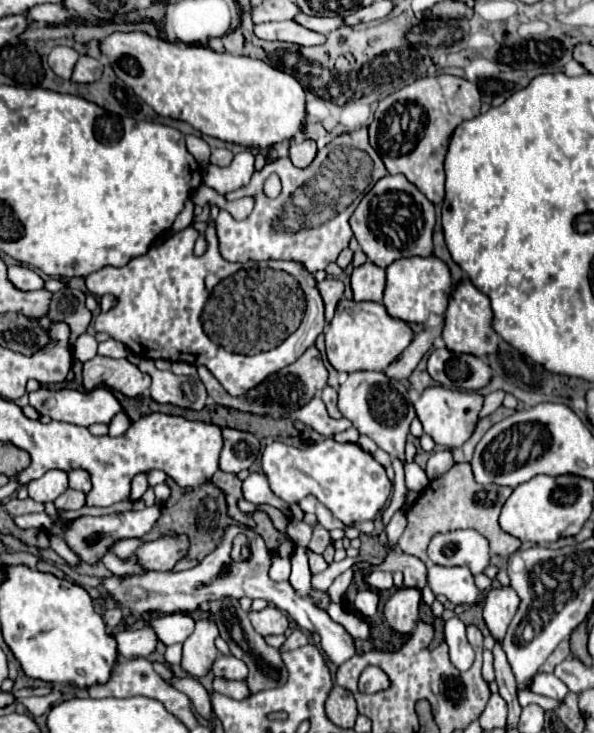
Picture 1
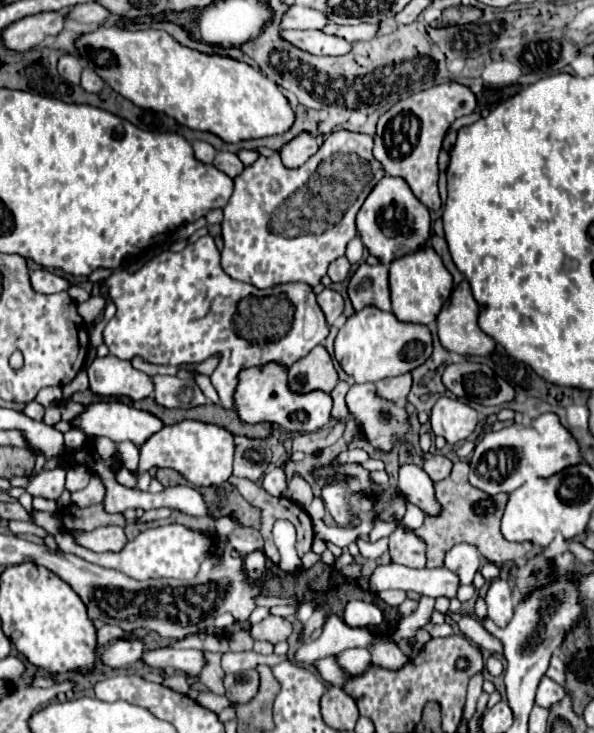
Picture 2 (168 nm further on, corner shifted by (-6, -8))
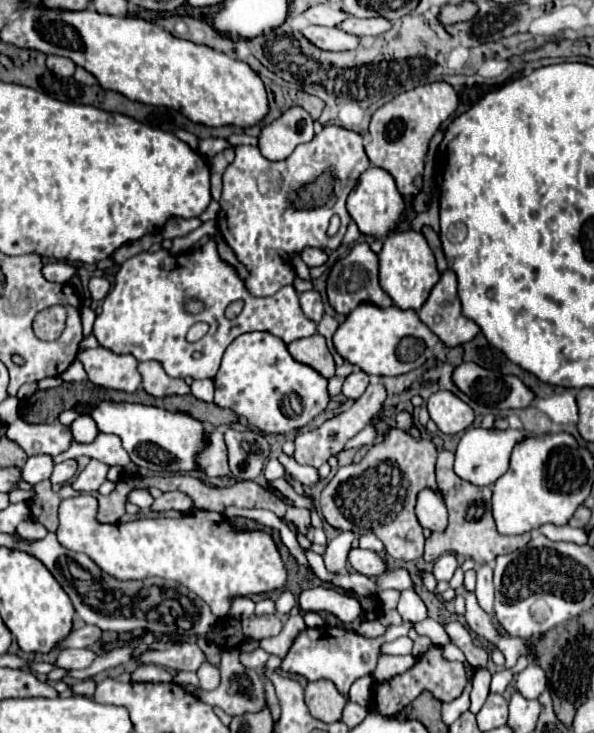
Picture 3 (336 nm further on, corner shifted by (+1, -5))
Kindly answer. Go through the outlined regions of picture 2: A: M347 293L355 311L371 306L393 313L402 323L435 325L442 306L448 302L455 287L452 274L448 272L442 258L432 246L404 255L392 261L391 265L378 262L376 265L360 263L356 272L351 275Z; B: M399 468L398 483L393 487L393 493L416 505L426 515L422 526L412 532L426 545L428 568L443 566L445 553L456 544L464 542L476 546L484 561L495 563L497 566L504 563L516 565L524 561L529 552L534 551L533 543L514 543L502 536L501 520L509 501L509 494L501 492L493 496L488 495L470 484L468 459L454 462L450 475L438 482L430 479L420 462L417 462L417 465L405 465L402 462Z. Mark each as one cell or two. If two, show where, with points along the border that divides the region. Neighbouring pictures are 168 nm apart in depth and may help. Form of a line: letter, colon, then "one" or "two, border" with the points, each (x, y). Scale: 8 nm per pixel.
A: two, border (389, 266), (388, 287), (391, 311)
B: two, border (435, 482), (434, 495), (440, 510), (435, 515), (426, 516)

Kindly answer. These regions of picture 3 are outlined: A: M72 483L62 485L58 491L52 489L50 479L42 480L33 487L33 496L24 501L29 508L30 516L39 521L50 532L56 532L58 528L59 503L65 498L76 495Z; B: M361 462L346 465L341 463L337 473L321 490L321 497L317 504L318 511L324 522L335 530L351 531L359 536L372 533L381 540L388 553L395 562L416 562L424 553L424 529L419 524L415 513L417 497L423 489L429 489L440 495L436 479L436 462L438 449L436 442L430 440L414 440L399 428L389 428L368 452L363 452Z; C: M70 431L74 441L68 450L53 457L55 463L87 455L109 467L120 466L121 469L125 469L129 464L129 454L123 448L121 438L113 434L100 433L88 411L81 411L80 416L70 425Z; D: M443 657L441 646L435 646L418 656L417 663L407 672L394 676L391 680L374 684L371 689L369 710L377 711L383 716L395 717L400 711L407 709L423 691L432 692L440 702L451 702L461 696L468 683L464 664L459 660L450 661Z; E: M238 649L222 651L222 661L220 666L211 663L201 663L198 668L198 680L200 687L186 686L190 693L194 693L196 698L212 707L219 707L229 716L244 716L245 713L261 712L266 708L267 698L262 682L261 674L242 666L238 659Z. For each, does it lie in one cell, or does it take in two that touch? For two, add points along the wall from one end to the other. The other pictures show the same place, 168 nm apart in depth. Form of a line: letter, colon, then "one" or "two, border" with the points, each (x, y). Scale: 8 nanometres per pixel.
A: one
B: one
C: two, border (99, 432), (90, 443), (74, 441)
D: one
E: two, border (219, 666), (220, 680), (217, 686), (211, 690), (199, 688)

